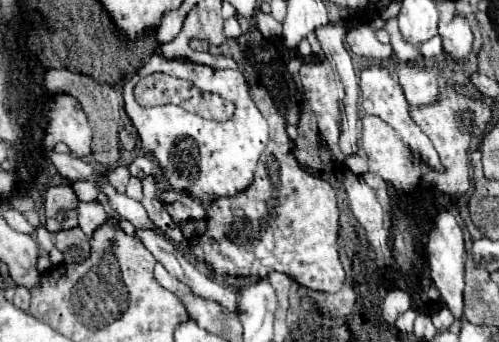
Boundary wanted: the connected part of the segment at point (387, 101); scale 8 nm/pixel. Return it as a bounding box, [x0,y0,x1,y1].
[361,65,445,171]

